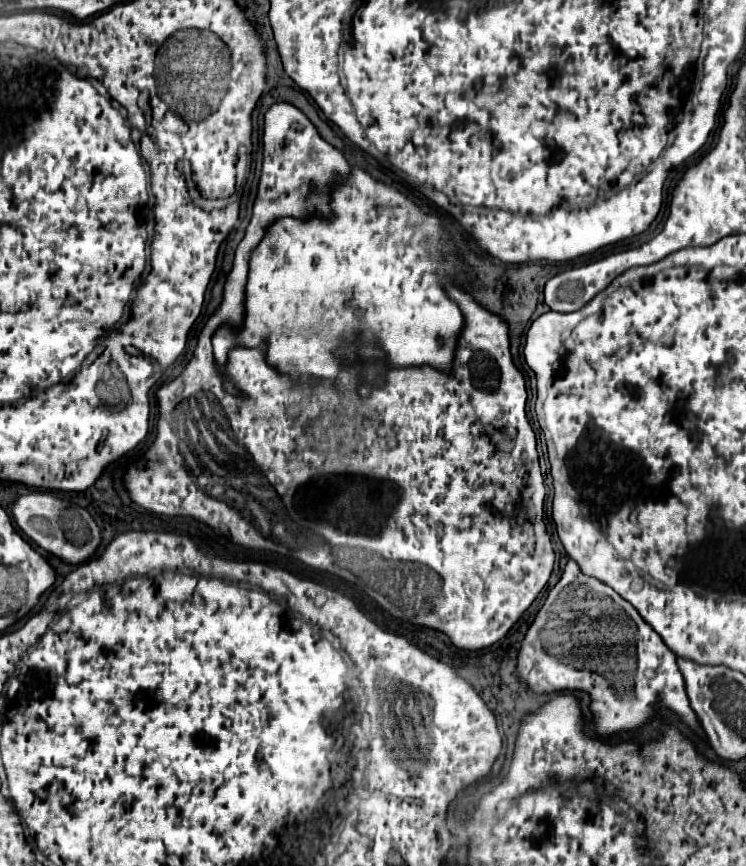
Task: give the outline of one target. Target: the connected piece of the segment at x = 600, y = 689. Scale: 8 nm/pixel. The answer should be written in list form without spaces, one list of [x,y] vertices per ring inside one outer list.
[[[568,560],[562,578],[548,592],[548,598],[536,614],[532,626],[526,632],[518,654],[518,676],[534,692],[560,692],[560,690],[584,690],[592,696],[592,712],[596,716],[596,728],[600,734],[614,734],[620,730],[634,730],[648,722],[656,704],[672,708],[682,720],[702,734],[694,710],[688,704],[684,690],[684,678],[676,664],[676,654],[662,642],[662,638],[642,620],[642,616],[616,594],[604,582],[586,576],[574,560]]]

